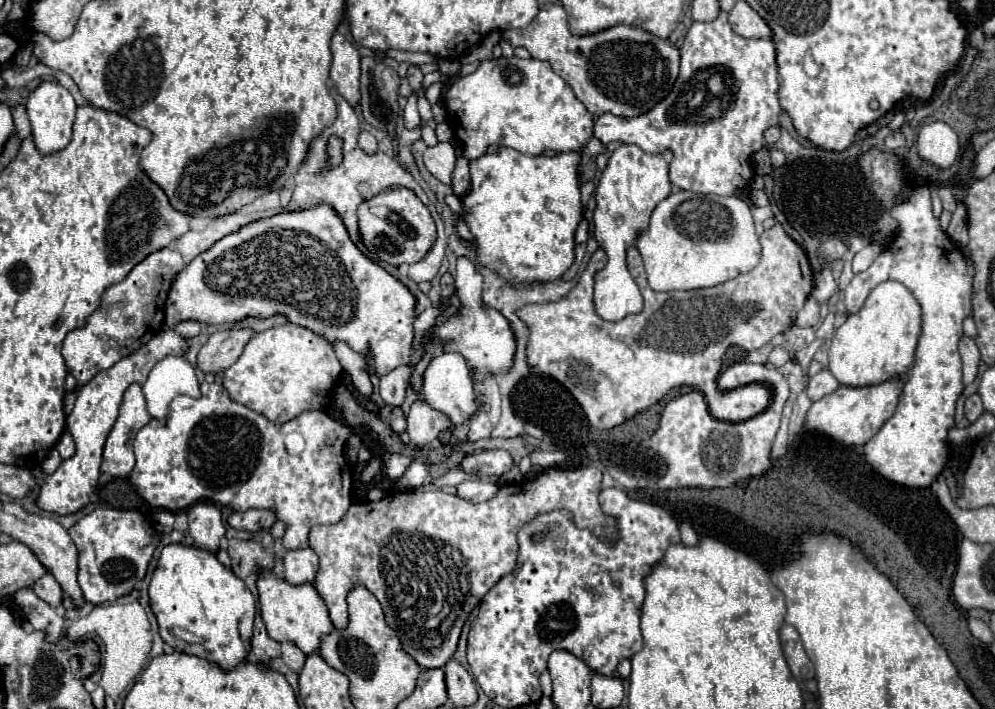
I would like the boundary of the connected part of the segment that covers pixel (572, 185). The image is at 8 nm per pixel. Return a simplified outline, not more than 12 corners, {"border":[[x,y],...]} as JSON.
{"border":[[578,152],[470,162],[478,260],[560,278],[582,220]]}

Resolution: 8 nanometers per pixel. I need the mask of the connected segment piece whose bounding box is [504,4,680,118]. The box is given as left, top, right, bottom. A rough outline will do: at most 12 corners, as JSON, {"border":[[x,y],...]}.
{"border":[[546,4],[512,48],[550,62],[594,116],[670,94],[680,48],[638,26],[574,36]]}

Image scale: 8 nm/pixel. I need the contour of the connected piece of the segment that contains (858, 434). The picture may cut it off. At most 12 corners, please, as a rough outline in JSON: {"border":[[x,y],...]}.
{"border":[[902,376],[840,386],[806,430],[866,444],[898,406]]}

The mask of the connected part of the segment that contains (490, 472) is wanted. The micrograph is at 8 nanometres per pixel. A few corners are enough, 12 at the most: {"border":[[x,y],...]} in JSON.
{"border":[[506,450],[464,456],[462,470],[476,476],[502,476],[512,468]]}

